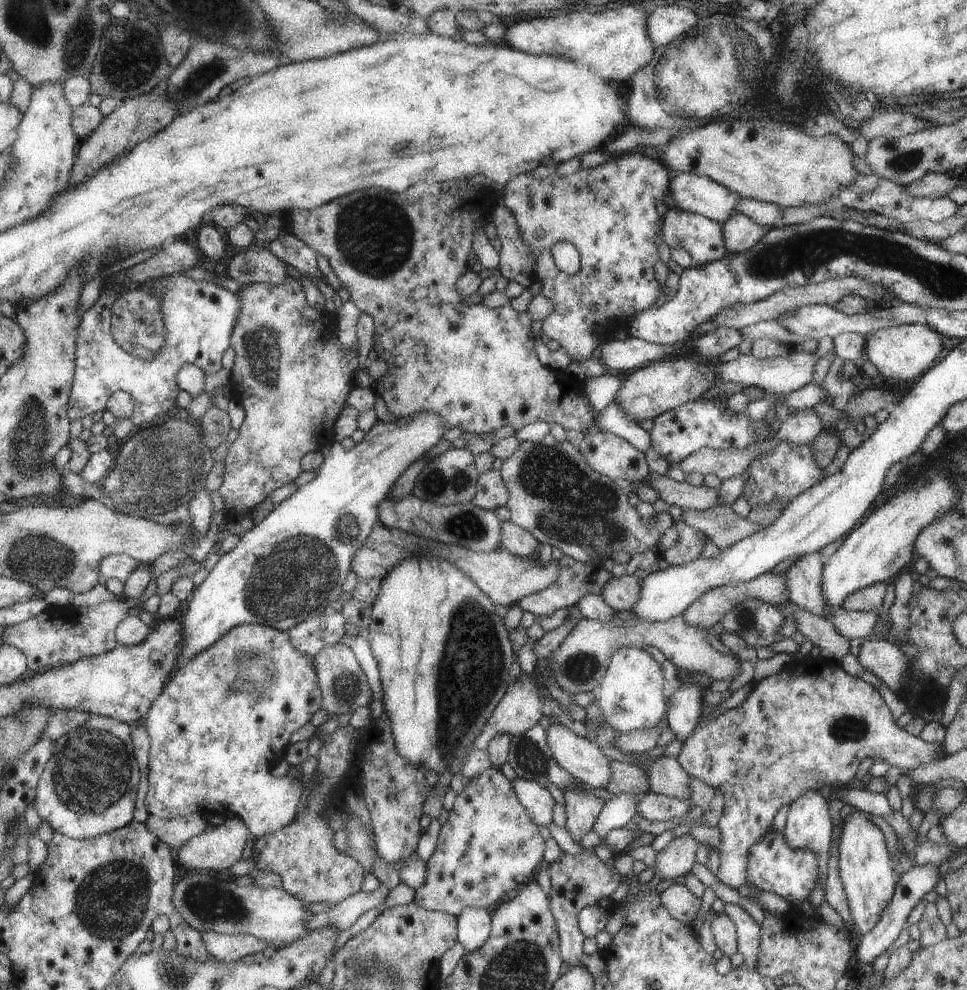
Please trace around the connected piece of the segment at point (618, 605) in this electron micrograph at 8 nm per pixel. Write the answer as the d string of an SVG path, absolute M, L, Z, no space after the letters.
M624 575L619 578L612 576L600 596L615 612L631 611L638 603L640 592L642 592L642 584L635 576Z

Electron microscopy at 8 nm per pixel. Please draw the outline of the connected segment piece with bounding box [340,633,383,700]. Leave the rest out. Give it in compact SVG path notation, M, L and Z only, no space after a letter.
M365 633L359 636L343 636L340 640L342 644L349 646L359 659L359 663L363 667L363 671L367 673L368 680L371 681L372 692L376 692L378 699L383 700L382 683L379 681L379 668L371 651L370 641L367 639Z

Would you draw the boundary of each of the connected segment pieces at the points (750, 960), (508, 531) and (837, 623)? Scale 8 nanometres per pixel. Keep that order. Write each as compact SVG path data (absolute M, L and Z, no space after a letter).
M725 903L724 913L734 921L737 928L737 952L745 958L742 967L757 970L762 946L762 926L737 904Z
M512 520L502 521L500 528L499 548L519 557L535 555L538 542L534 536L530 534L529 530L523 529L521 526L512 522Z
M840 608L829 619L842 636L854 640L854 638L868 637L873 632L880 615L874 611L845 611Z

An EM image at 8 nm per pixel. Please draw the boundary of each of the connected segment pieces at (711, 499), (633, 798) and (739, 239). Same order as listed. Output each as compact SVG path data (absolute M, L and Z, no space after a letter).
M648 474L648 486L658 492L658 496L670 505L678 506L682 511L703 511L719 504L718 490L705 485L693 486L688 482L674 481L665 475Z
M616 793L609 798L598 813L593 830L599 837L605 837L612 829L619 829L637 814L640 797L646 793Z
M736 213L724 223L726 248L730 254L748 250L759 238L767 233L767 228L749 219L742 213Z

